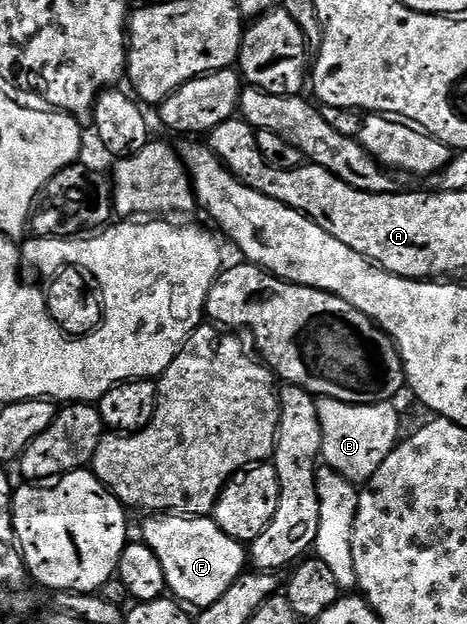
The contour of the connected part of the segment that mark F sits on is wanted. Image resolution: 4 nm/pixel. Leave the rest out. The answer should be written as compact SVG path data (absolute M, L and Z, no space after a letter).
M157 514L145 519L142 541L162 563L171 597L185 607L203 608L216 603L249 565L250 554L245 543L226 536L215 517Z

